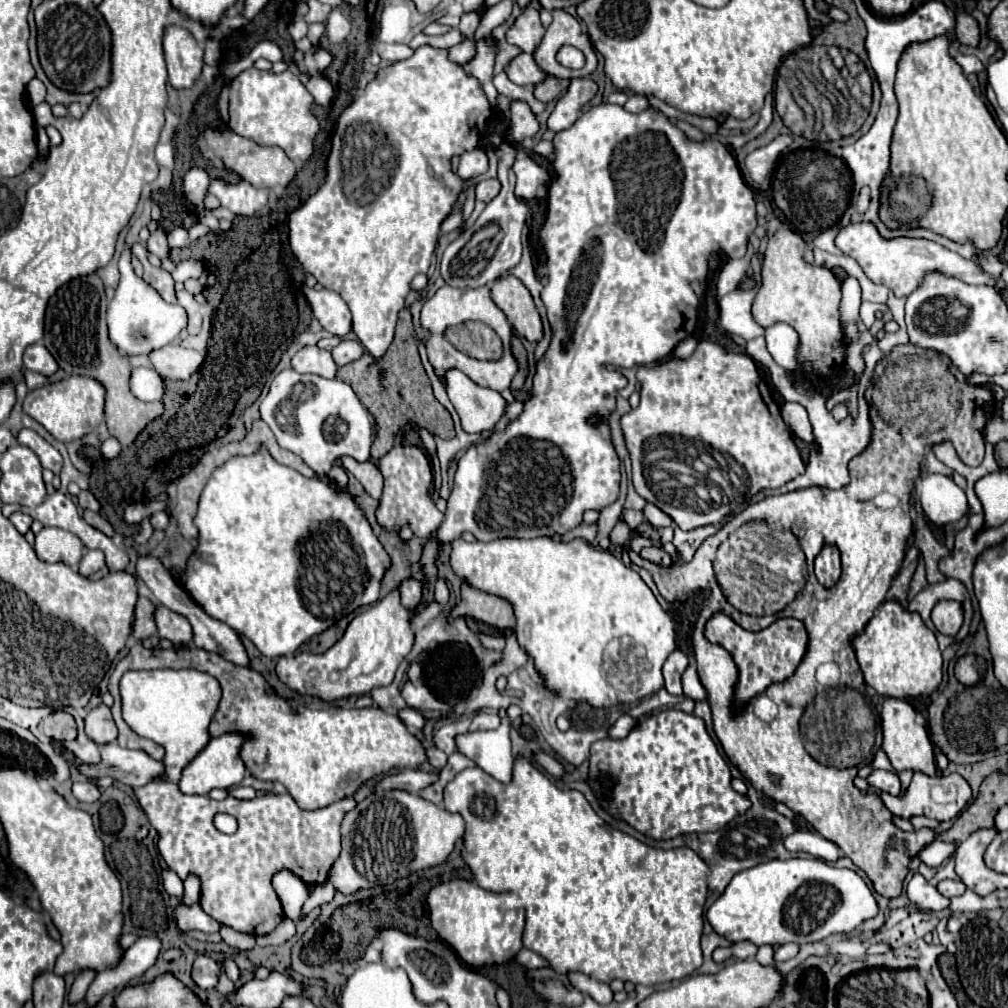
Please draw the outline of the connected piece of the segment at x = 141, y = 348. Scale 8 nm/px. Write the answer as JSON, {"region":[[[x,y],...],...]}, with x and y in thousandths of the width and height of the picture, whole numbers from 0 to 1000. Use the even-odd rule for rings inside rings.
{"region":[[[128,245],[123,247],[119,255],[119,283],[115,285],[113,297],[107,303],[105,318],[109,326],[111,340],[123,350],[123,352],[147,352],[153,344],[163,344],[169,338],[173,338],[179,328],[185,324],[185,309],[175,301],[165,301],[147,281],[143,281],[139,275],[133,273],[130,263],[131,251]],[[137,328],[145,328],[149,336],[145,340],[137,340]]]}

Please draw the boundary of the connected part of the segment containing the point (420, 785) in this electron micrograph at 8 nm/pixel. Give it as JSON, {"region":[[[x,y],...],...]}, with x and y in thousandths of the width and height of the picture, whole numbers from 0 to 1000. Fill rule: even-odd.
{"region":[[[401,763],[393,769],[385,769],[373,783],[399,783],[405,787],[417,787],[419,783],[431,779],[435,775],[435,767],[423,767],[417,763]]]}

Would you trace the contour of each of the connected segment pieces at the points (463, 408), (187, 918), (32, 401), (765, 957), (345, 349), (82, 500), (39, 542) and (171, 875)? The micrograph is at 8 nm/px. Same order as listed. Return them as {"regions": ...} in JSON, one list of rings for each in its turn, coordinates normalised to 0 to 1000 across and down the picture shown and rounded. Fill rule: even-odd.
{"regions":[[[[454,366],[442,368],[440,382],[450,406],[456,412],[458,424],[464,430],[478,430],[488,426],[502,406],[496,390],[474,384]]],[[[179,898],[173,906],[177,922],[185,924],[185,922],[198,922],[202,926],[214,926],[218,924],[218,916],[212,914],[210,910],[206,910],[198,898],[190,898],[190,900],[183,900]]],[[[69,372],[69,376],[32,386],[22,400],[22,406],[26,412],[36,416],[56,438],[69,439],[97,426],[97,422],[103,418],[103,400],[105,386],[101,384],[101,380],[89,374]]],[[[765,938],[753,939],[750,952],[756,957],[764,957],[768,954],[768,941]]],[[[339,336],[337,342],[329,346],[329,354],[331,354],[331,358],[335,362],[345,362],[345,360],[357,356],[361,352],[361,348],[363,346],[359,344],[357,338],[353,338],[353,336]]],[[[81,486],[79,488],[77,491],[77,498],[82,505],[88,505],[93,508],[98,508],[99,506],[98,498],[94,495],[88,486]]],[[[44,523],[40,529],[36,529],[34,545],[38,555],[48,559],[63,557],[69,563],[75,563],[81,553],[81,537],[77,531],[58,523]]],[[[161,862],[161,876],[163,876],[163,882],[169,888],[179,892],[179,888],[181,888],[181,874],[179,874],[179,870],[171,862]]]]}

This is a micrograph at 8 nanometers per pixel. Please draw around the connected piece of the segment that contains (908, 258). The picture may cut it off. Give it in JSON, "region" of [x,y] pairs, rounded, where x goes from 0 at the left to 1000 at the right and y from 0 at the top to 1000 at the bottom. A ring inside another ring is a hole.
{"region":[[[857,219],[857,221],[845,221],[839,223],[831,229],[829,237],[827,237],[829,245],[847,255],[853,265],[857,267],[857,271],[873,283],[879,283],[881,287],[887,289],[889,295],[901,295],[909,285],[915,283],[915,277],[919,275],[919,271],[935,271],[935,273],[944,273],[950,275],[958,281],[966,281],[966,283],[986,283],[990,285],[990,279],[986,275],[982,275],[980,271],[976,271],[968,259],[960,259],[954,257],[950,251],[921,239],[921,237],[903,237],[903,235],[889,235],[889,237],[879,237],[871,231],[869,223],[865,219]]]}

